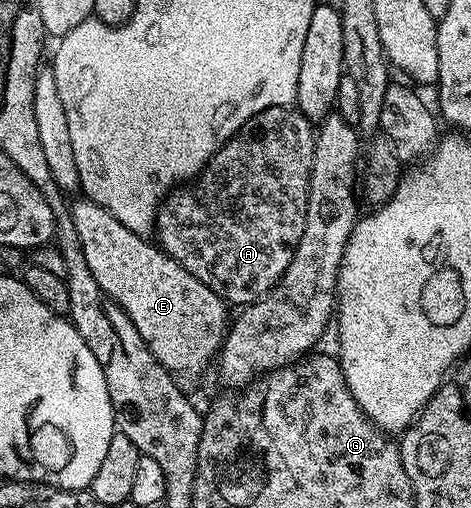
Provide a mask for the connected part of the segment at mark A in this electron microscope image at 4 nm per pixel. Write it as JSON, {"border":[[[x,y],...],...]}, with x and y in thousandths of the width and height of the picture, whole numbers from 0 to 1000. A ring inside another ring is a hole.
{"border":[[[628,211],[569,213],[541,224],[488,276],[463,291],[456,305],[444,313],[442,325],[427,337],[425,346],[416,348],[399,366],[384,366],[361,378],[344,394],[342,407],[333,411],[329,435],[331,478],[363,508],[372,508],[372,516],[380,516],[380,524],[389,524],[389,531],[397,531],[414,547],[423,547],[423,555],[431,555],[431,563],[456,571],[456,579],[471,591],[488,600],[503,598],[501,602],[537,598],[550,585],[567,579],[586,563],[626,500],[626,484],[635,476],[635,469],[643,469],[643,453],[652,437],[652,382],[660,358],[667,274],[667,246],[643,222],[631,219]]]}

